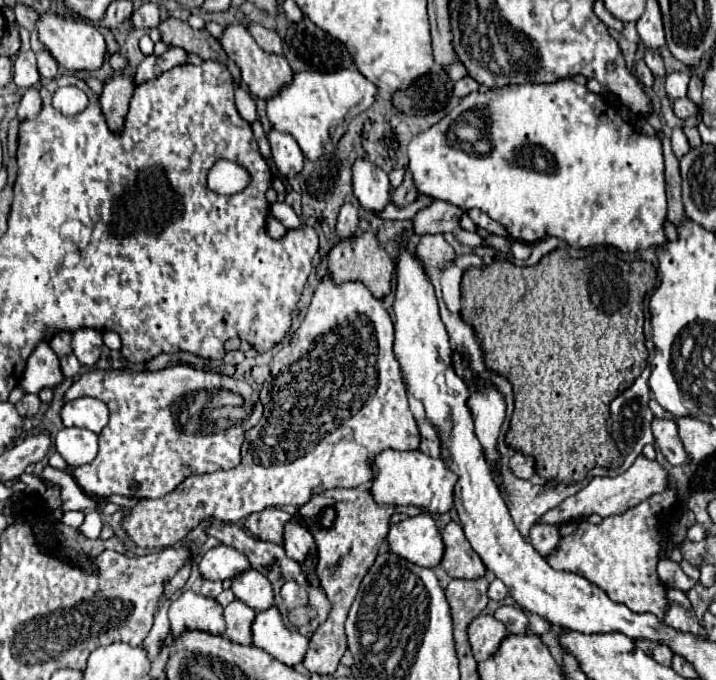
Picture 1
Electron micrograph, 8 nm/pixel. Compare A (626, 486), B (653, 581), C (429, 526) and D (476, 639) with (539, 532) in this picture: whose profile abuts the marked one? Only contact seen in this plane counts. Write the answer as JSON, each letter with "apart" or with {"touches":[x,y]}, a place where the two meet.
{"A":{"touches":[548,523]},"B":{"touches":[554,547]},"C":"apart","D":"apart"}

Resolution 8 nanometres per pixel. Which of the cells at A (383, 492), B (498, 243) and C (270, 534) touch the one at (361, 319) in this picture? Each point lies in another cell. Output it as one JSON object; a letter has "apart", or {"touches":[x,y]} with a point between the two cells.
{"A":{"touches":[383,450]},"B":"apart","C":{"touches":[261,510]}}

